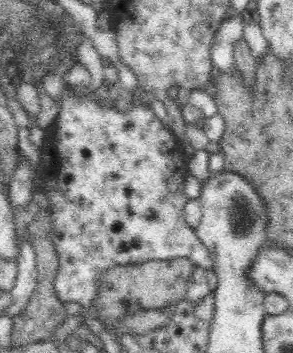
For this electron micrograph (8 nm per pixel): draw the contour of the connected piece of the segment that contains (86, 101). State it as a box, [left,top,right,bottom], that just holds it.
[37,87,218,308]

